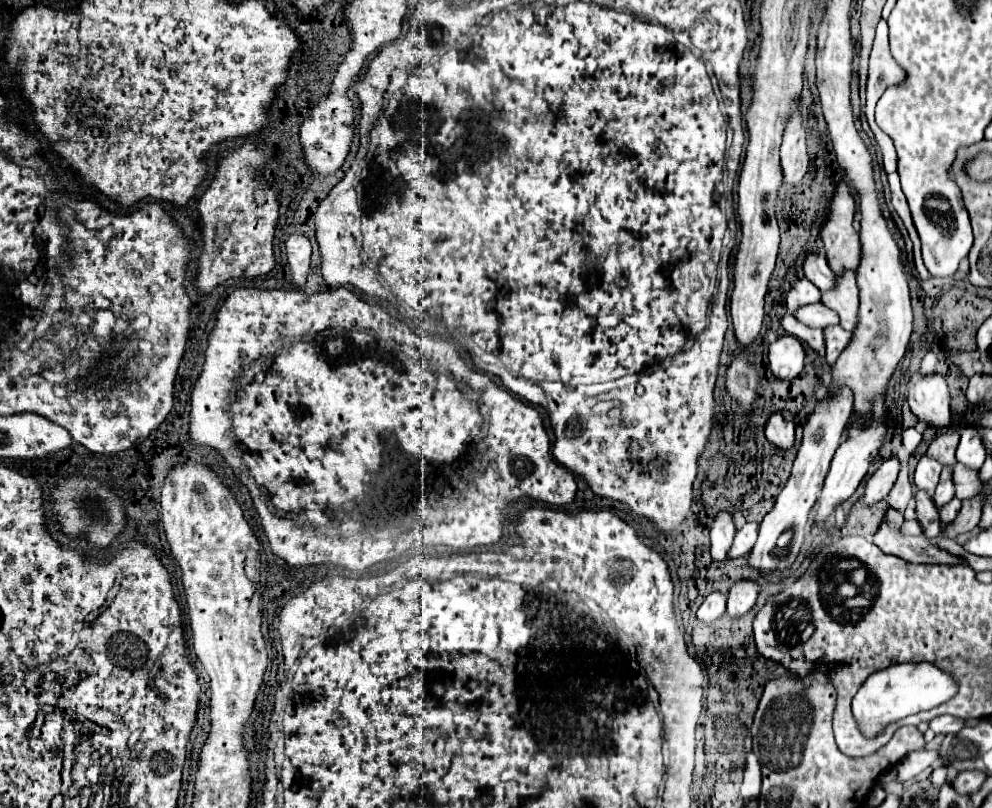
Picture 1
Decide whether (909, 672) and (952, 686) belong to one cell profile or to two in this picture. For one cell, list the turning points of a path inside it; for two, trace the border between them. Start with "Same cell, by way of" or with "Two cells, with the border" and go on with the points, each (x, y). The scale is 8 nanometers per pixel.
Same cell, by way of (903, 673), (919, 689)

